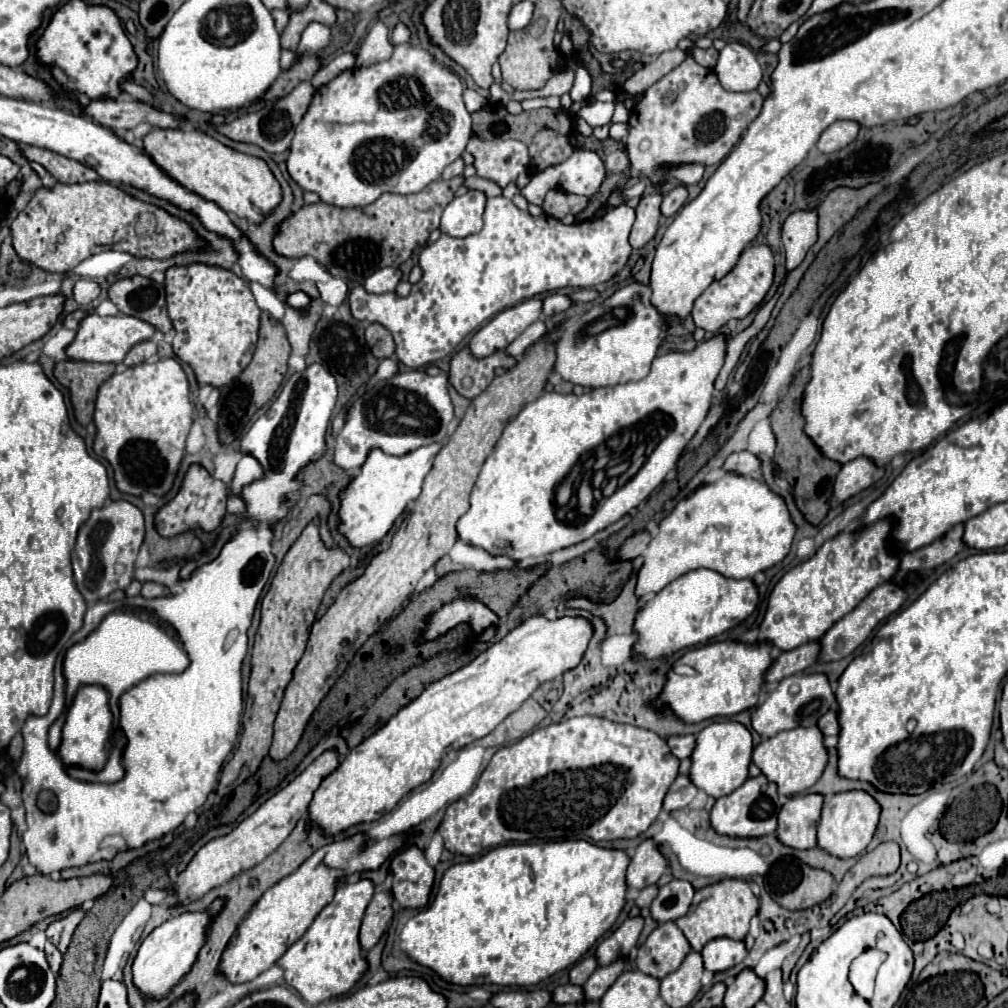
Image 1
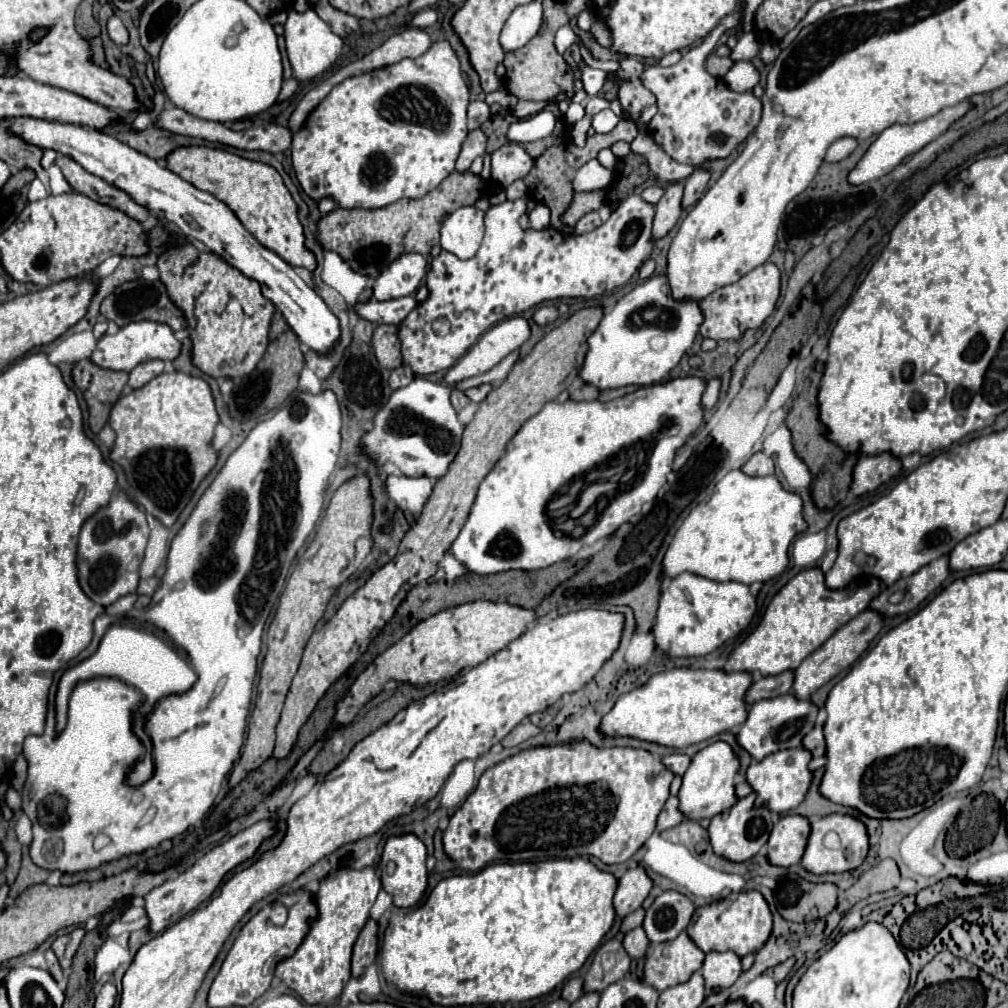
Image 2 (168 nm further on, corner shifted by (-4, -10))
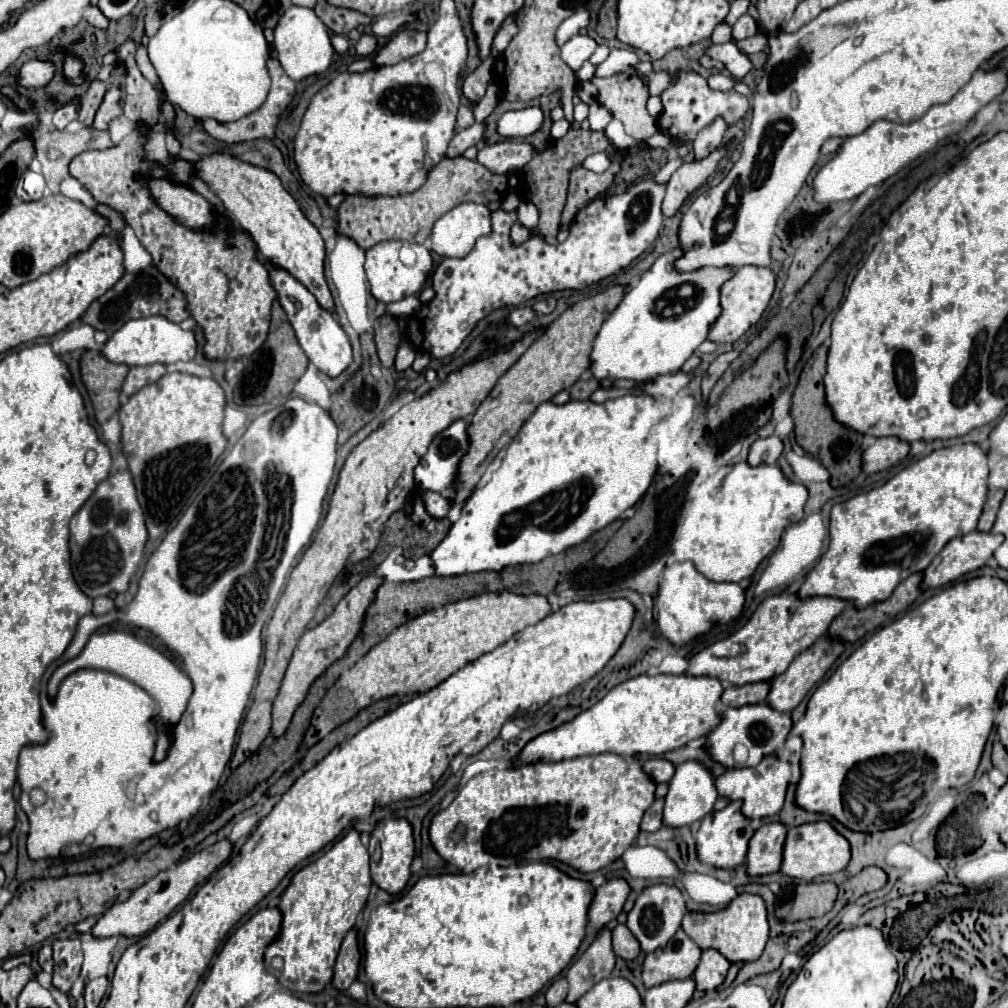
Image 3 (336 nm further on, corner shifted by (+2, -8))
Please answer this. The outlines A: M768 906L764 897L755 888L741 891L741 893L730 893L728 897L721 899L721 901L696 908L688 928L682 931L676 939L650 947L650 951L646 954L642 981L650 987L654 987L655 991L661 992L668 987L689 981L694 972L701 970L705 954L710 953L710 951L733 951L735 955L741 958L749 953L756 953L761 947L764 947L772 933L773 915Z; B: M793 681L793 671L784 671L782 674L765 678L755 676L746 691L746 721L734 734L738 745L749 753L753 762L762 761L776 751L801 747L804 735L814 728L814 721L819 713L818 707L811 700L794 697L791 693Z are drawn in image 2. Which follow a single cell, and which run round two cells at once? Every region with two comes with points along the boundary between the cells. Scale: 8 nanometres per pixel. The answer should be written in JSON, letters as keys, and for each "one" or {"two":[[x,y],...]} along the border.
{"A":{"two":[[685,929],[685,932],[693,942],[705,953]]},"B":{"two":[[790,692],[771,698],[762,698],[748,705]]}}

